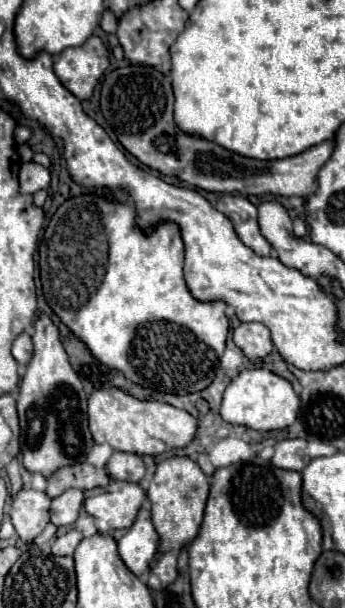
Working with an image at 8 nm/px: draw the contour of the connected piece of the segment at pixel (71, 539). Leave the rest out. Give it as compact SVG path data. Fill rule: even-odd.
M69 529L65 535L55 539L53 555L73 555L73 551L81 539L83 539L83 535L77 529Z

